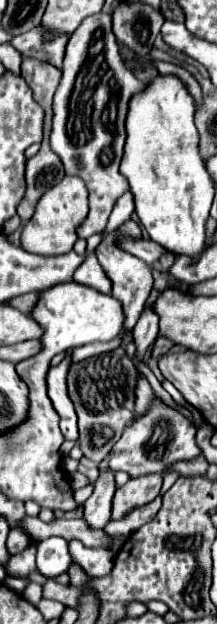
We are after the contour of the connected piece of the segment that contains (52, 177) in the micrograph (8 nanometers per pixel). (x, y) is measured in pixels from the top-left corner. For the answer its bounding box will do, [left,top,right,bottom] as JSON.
[18,135,64,223]

